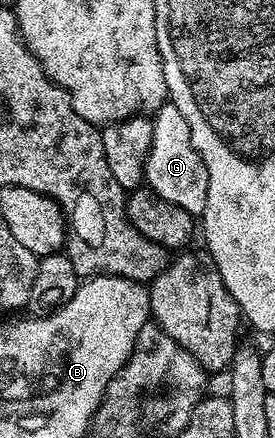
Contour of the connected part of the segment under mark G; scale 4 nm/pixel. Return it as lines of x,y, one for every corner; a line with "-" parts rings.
166,104
155,111
151,121
153,139
145,161
144,185
163,200
183,208
189,214
204,215
207,208
209,177
199,152
193,146
191,128
187,120
183,120
183,112
179,112
179,108
172,104

